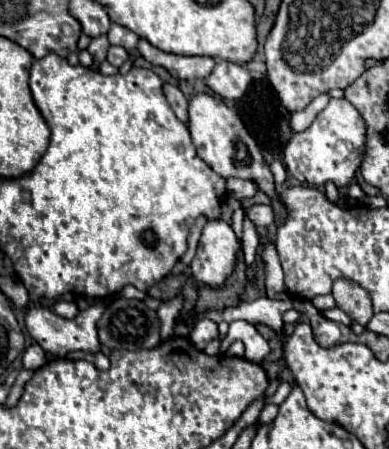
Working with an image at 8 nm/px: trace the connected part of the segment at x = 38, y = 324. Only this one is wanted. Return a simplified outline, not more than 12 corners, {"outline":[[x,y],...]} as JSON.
{"outline":[[96,301],[64,319],[46,307],[24,317],[28,333],[50,355],[100,349]]}

